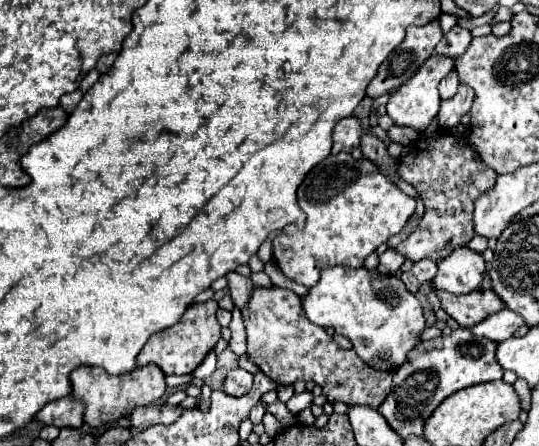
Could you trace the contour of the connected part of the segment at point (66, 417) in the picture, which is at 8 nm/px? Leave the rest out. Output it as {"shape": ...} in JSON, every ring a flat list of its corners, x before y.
{"shape":[[73,395,61,397,59,401,47,403,39,413,37,419,45,425,55,427,81,427,83,425,83,403,77,401]]}

